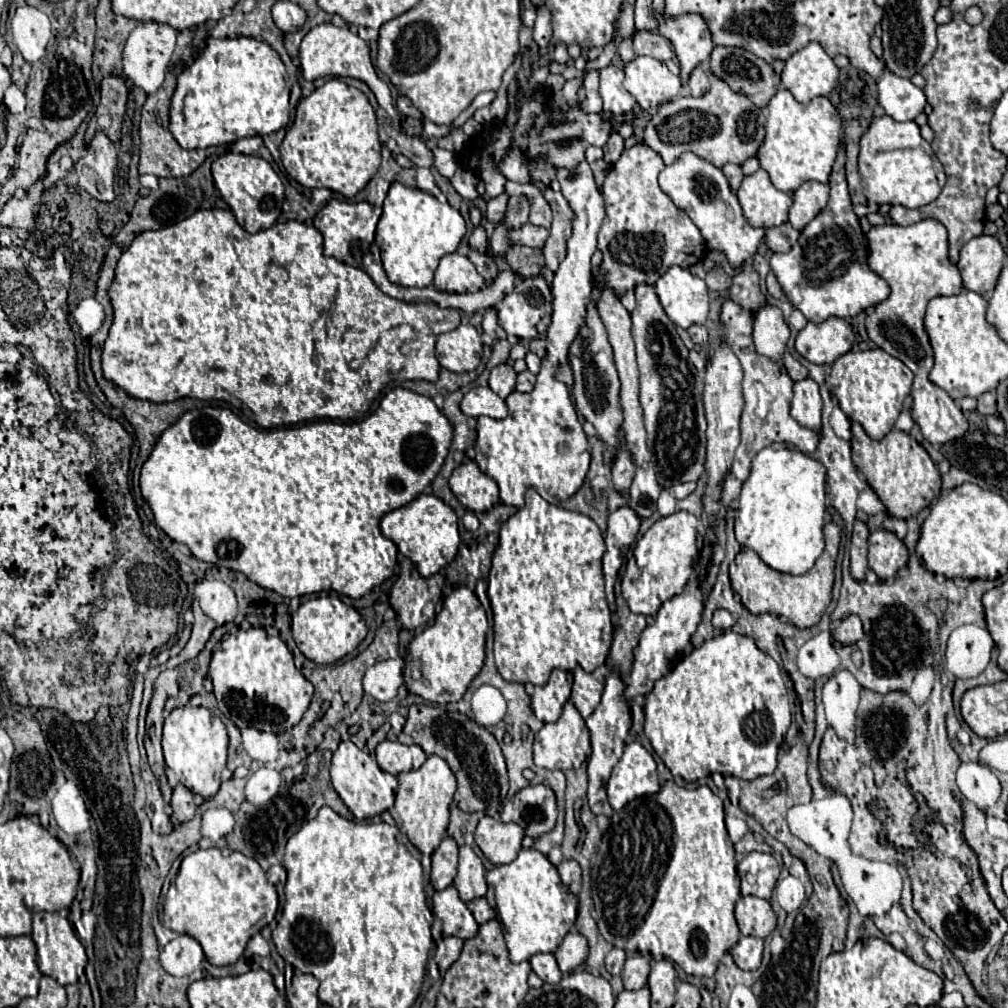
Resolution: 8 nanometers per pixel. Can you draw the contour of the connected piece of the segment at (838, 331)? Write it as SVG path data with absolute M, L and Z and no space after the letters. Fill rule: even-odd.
M830 317L824 323L808 323L796 337L796 351L816 365L832 365L854 343L852 325L846 319Z

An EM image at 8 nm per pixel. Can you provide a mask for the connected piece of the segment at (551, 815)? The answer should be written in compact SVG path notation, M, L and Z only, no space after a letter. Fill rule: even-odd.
M530 785L518 791L500 815L504 823L518 823L528 837L536 839L548 833L556 823L556 797L546 785Z

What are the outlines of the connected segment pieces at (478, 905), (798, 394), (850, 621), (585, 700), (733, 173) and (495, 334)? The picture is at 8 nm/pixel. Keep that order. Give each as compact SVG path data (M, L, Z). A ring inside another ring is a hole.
M480 897L480 899L472 899L472 901L468 903L468 909L472 911L474 919L476 919L480 925L496 917L496 911L488 905L488 901L486 901L484 897Z
M806 377L798 383L794 383L792 391L794 391L792 407L790 407L792 417L798 423L802 423L804 427L820 431L822 399L820 399L820 393L818 393L818 383L814 383L814 379Z
M848 615L846 619L840 621L840 625L832 631L834 641L838 643L856 643L858 639L862 639L862 621L858 619L858 615Z
M582 667L574 669L570 701L576 705L576 709L580 711L580 715L584 719L588 719L592 715L592 711L596 709L596 705L600 703L602 689L604 689L604 685L592 673L586 673Z
M726 163L726 167L722 167L722 171L724 171L724 175L728 177L728 181L730 181L730 187L740 187L740 183L742 183L742 177L744 177L744 173L742 173L742 167L740 167L740 165Z
M488 309L484 313L484 321L482 321L482 329L486 335L490 335L492 339L506 339L506 333L502 331L502 327L498 325L498 317L494 309Z

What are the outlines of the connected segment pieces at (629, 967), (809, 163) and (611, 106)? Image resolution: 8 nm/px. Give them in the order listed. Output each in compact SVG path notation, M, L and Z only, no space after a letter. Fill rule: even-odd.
M634 955L626 959L626 965L622 969L622 981L624 981L624 989L628 991L636 991L642 989L648 981L648 973L650 973L650 965L642 955Z
M784 87L768 103L766 137L758 149L760 167L768 171L770 181L780 191L796 191L806 181L828 183L836 153L840 147L842 119L828 97L814 97L810 103L798 103Z
M616 65L604 67L600 71L600 97L604 99L604 109L612 111L614 115L622 115L632 111L636 99L624 89L624 71Z

